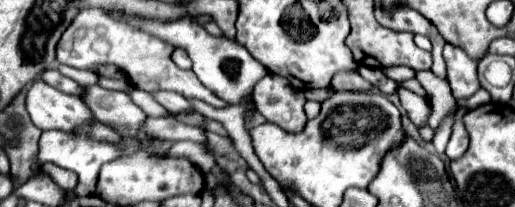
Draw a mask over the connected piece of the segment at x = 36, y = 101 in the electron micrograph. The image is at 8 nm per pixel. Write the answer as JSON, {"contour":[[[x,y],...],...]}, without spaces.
{"contour":[[[34,80],[26,94],[26,110],[40,130],[70,132],[80,124],[92,122],[92,112],[78,96],[64,94],[44,80]]]}

